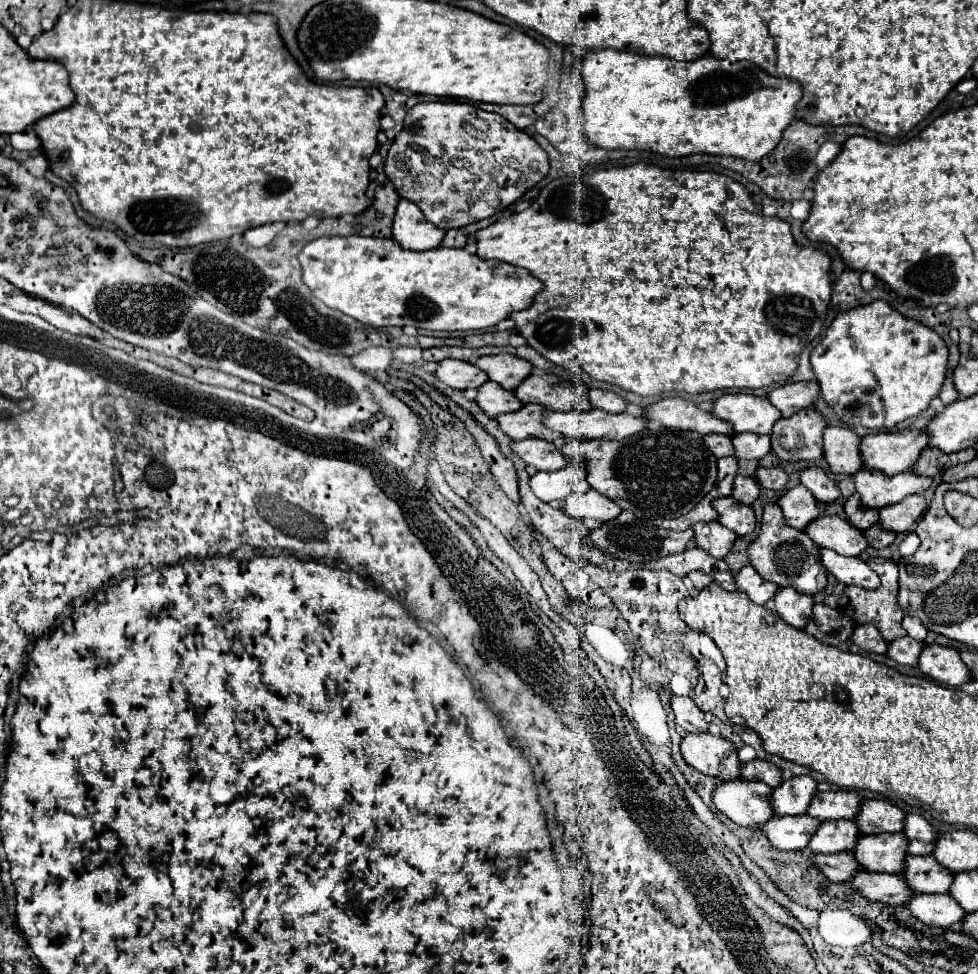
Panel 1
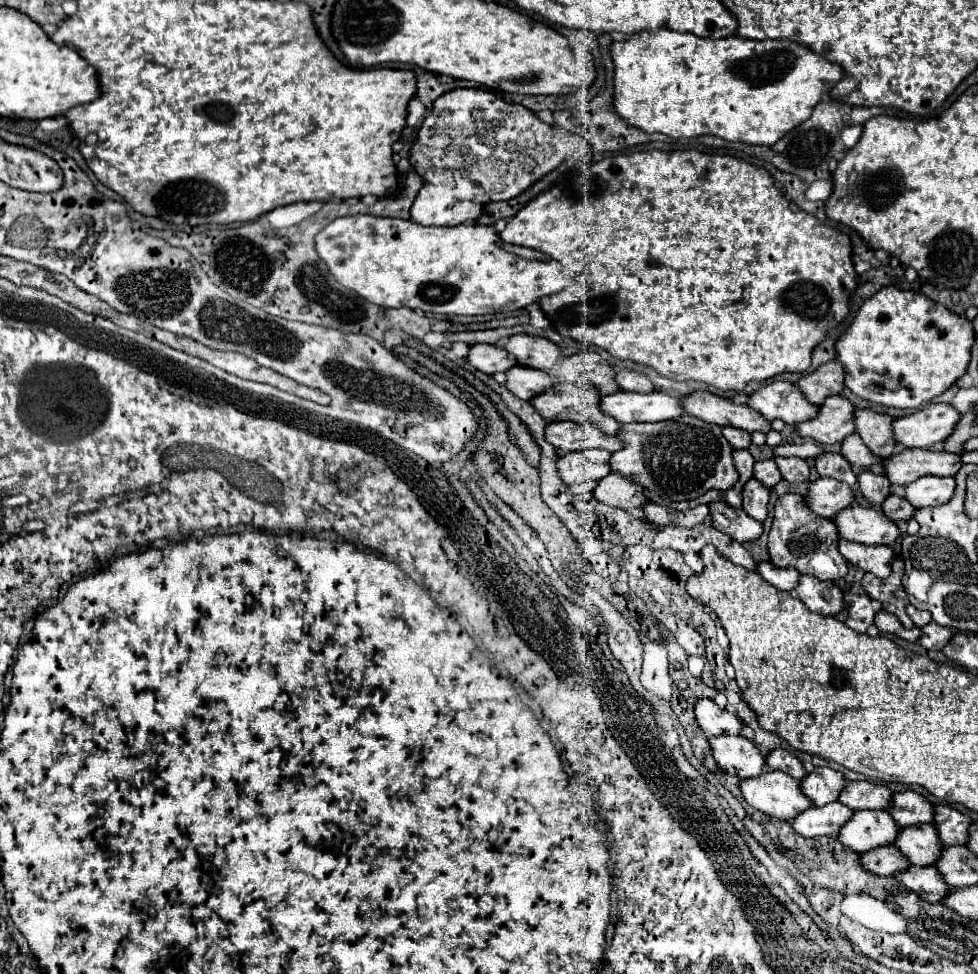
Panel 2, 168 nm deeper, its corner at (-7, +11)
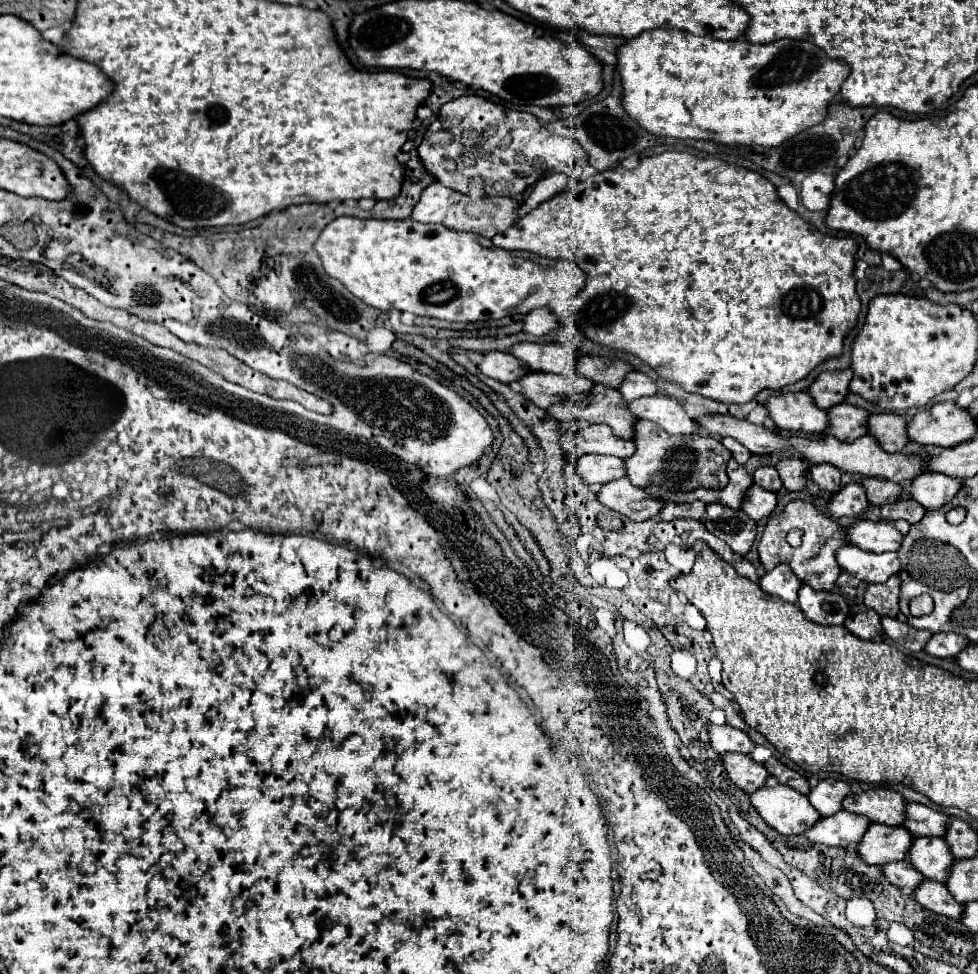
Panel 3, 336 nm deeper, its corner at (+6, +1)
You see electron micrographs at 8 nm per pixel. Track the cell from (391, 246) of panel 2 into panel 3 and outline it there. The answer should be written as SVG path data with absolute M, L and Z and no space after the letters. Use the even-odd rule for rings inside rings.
M351 216L335 218L317 238L315 252L331 278L337 278L353 296L367 306L389 312L411 312L449 322L499 320L503 316L527 314L547 306L551 300L571 298L585 284L585 272L573 262L543 260L543 266L517 252L501 250L491 240L473 232L453 232L439 224L419 224L413 220L359 220Z

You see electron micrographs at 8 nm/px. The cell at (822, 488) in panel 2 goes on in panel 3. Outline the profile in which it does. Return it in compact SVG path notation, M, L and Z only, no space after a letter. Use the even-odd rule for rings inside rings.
M853 482L833 494L827 502L827 514L841 518L841 516L859 516L869 506L865 490L861 484Z

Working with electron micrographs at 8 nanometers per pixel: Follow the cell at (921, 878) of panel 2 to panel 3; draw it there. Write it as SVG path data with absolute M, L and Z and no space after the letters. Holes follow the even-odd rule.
M923 880L915 892L913 898L917 904L921 904L923 908L947 916L947 918L955 918L959 920L961 916L961 904L953 902L953 898L949 898L949 892L945 890L943 882L935 882L935 880Z

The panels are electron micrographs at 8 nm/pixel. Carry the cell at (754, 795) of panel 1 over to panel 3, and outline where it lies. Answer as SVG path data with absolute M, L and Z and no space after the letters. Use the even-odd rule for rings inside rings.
M783 784L761 786L749 794L749 802L773 830L785 836L803 834L821 818L811 810L807 796Z

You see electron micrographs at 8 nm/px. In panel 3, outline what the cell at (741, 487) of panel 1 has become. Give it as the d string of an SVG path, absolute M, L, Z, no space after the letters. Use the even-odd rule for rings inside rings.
M761 466L755 470L753 474L753 484L761 486L763 490L769 490L769 492L777 492L783 484L781 484L781 478L777 474L777 470L773 466Z

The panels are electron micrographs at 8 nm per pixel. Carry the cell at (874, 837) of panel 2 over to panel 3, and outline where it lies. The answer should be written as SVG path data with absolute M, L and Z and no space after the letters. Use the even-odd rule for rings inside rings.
M871 824L857 844L857 854L867 864L903 860L905 850L909 850L909 842L913 842L913 836L903 826Z

